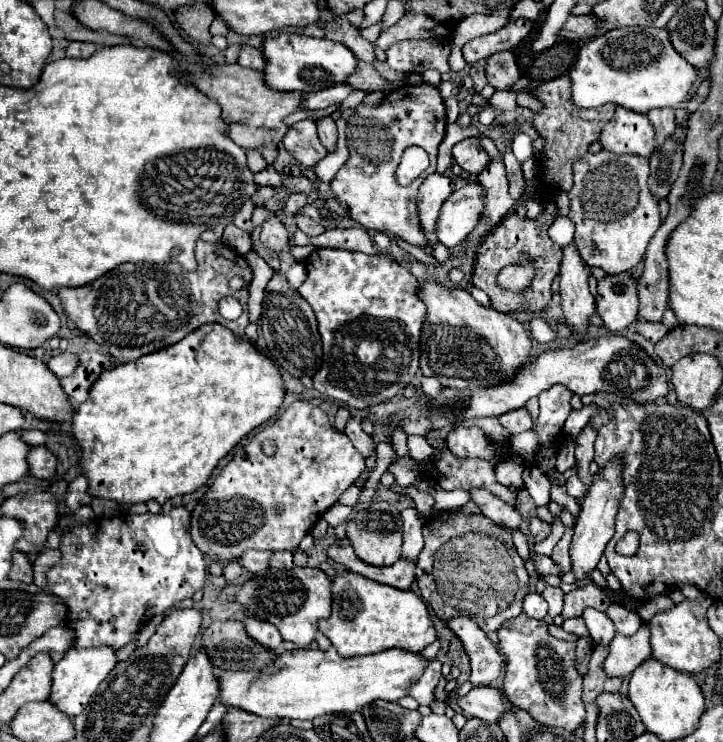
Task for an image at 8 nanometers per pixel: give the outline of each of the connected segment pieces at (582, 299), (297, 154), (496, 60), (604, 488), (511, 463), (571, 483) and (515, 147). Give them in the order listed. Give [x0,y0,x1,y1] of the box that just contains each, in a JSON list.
[[560,243,594,333],[284,119,322,169],[486,51,520,89],[570,459,624,581],[495,460,526,487],[566,477,584,497],[512,133,534,164]]

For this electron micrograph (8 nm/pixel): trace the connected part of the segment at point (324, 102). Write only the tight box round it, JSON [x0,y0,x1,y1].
[304,85,354,111]

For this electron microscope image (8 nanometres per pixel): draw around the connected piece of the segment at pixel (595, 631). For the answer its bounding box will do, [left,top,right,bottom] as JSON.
[584,609,614,645]

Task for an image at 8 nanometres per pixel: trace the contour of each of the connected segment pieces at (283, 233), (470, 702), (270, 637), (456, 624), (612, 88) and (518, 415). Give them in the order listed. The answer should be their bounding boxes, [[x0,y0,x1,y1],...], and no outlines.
[[260,215,290,249],[456,687,508,723],[244,617,282,651],[444,619,502,685],[568,27,696,113],[498,407,532,435]]

